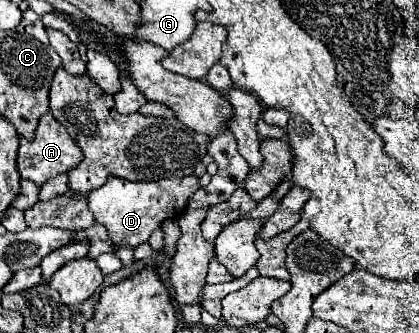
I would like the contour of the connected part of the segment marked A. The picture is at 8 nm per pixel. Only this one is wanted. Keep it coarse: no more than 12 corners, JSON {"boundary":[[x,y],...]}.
{"boundary":[[51,113],[21,137],[17,169],[41,187],[83,159]]}

